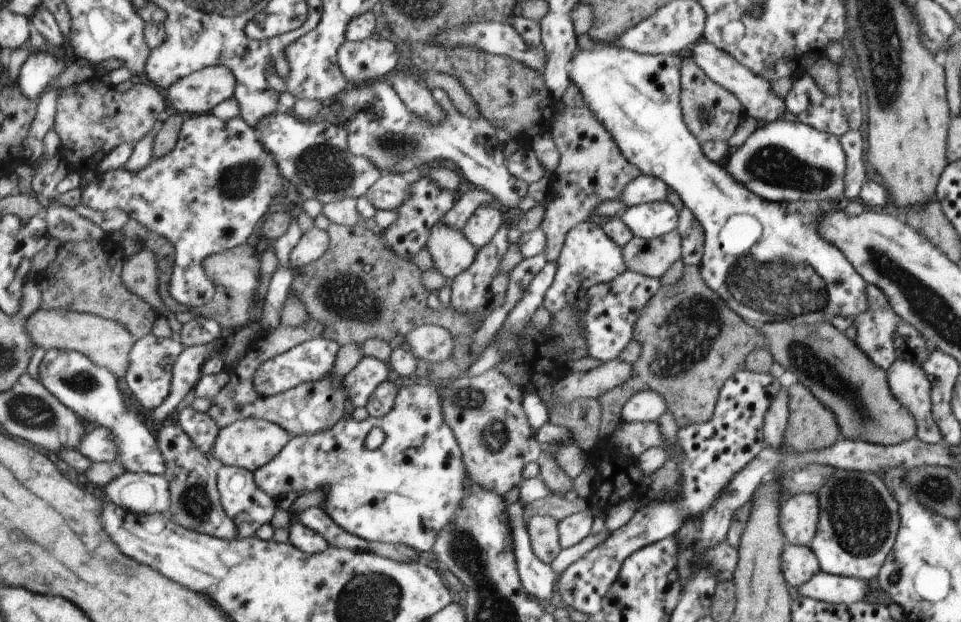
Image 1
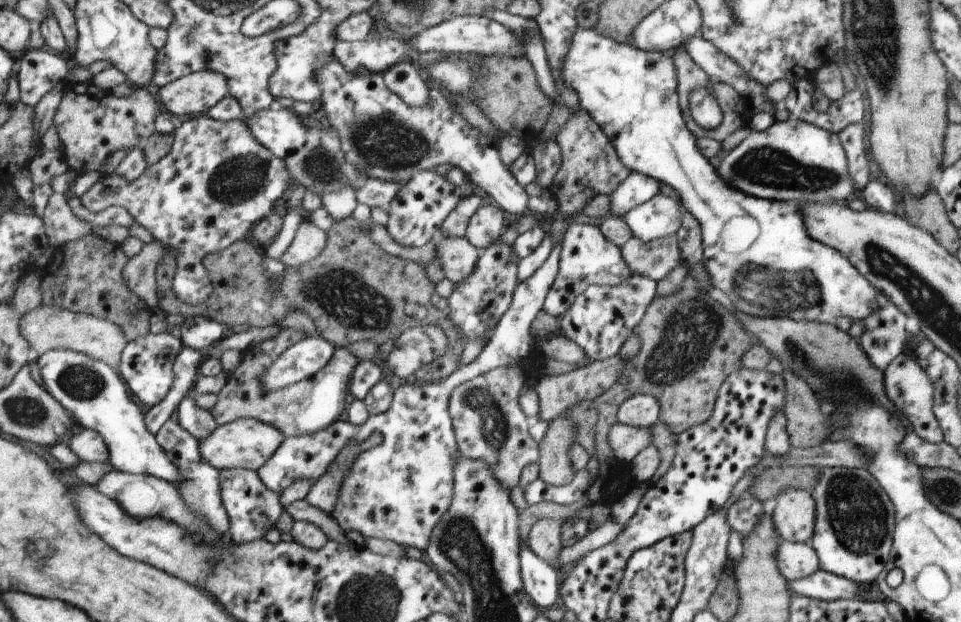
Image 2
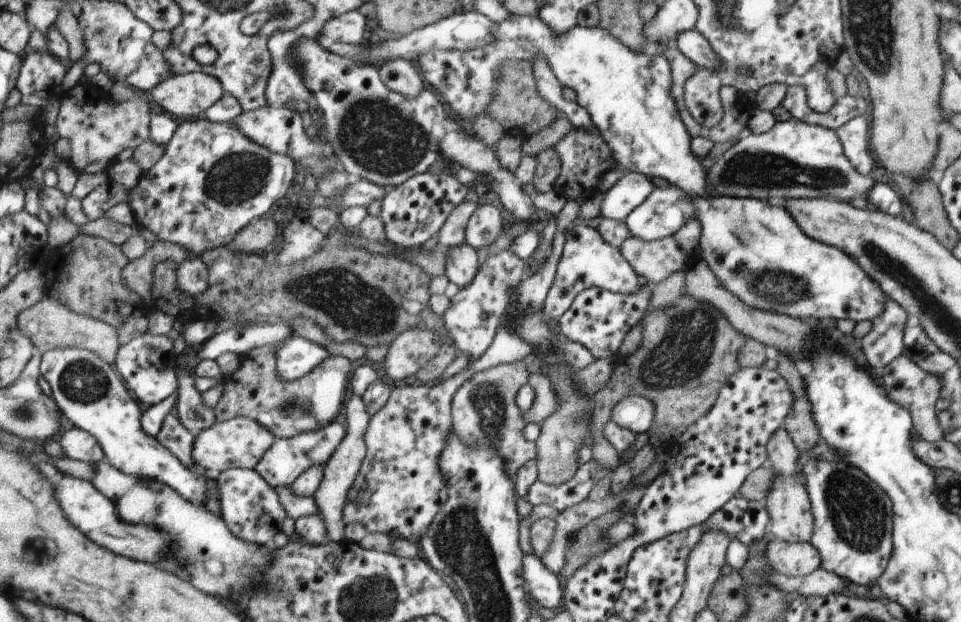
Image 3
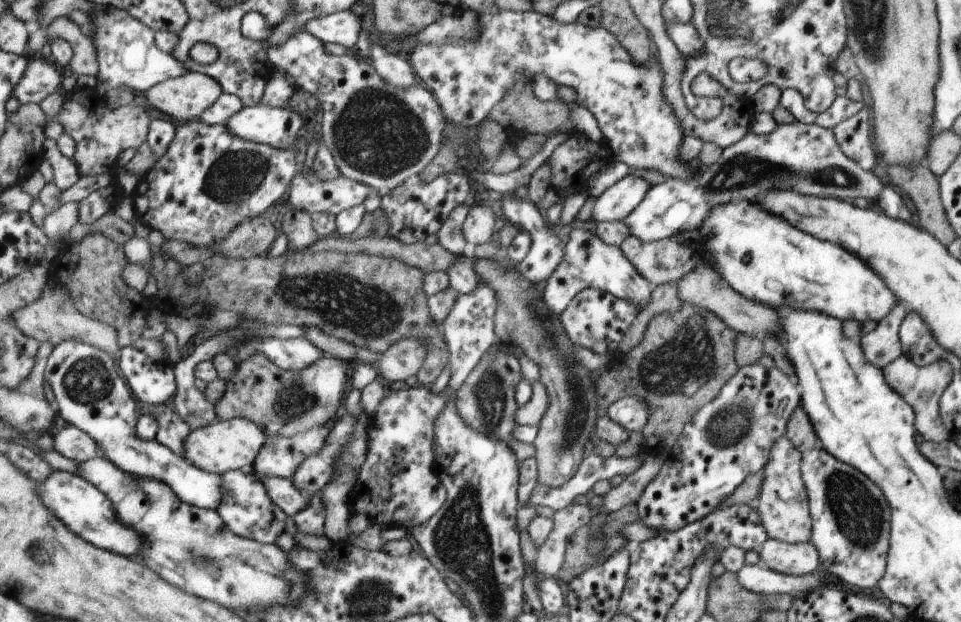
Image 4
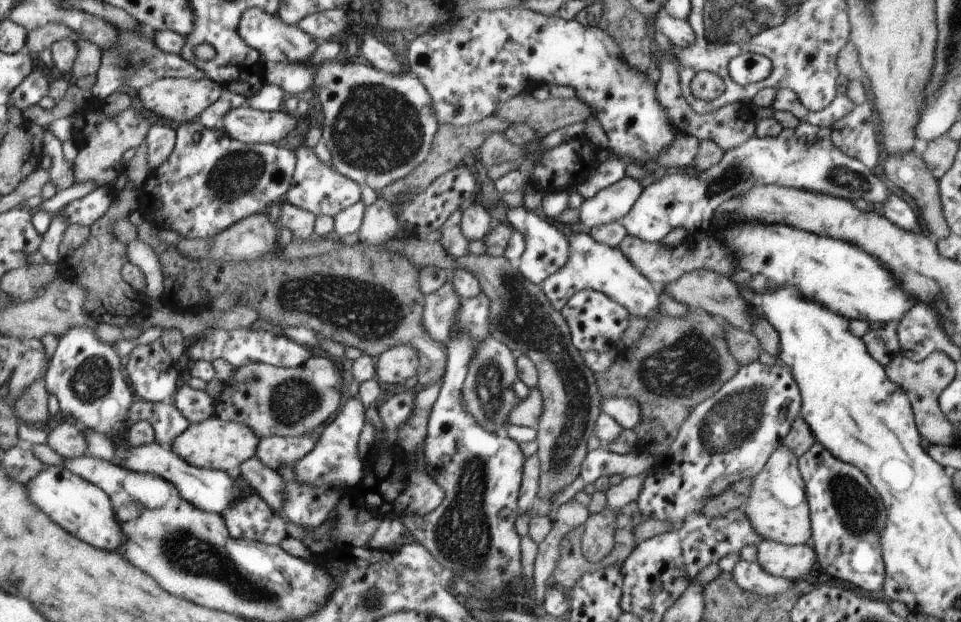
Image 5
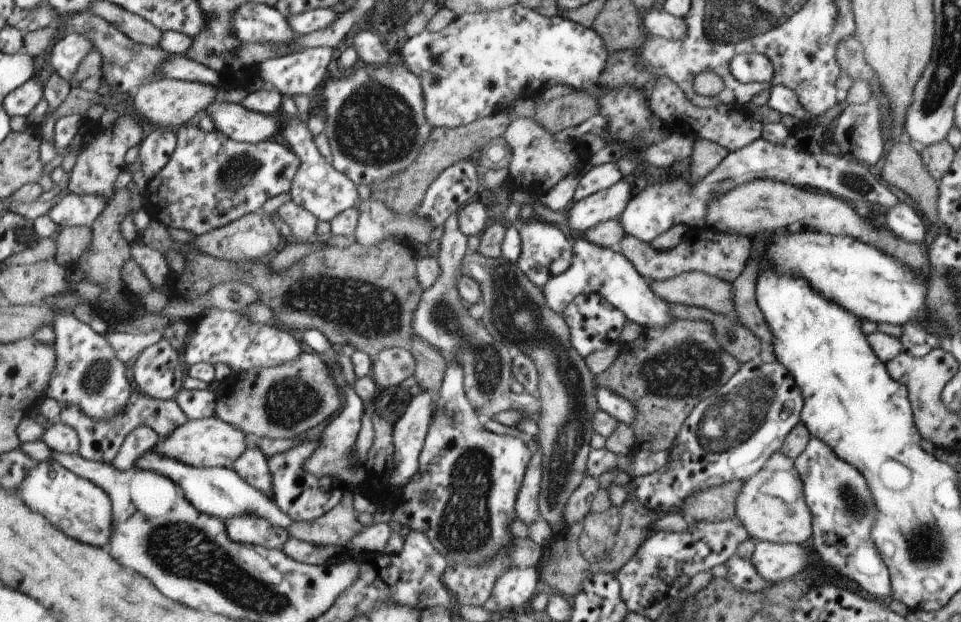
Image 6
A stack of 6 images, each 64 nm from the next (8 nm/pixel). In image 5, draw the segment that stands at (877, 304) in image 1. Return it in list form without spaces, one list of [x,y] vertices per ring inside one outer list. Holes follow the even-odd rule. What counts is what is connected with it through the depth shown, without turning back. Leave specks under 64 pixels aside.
[[[889,320],[878,330],[870,330],[861,338],[863,344],[867,344],[869,356],[881,366],[889,364],[893,358],[900,355],[900,345],[896,336],[897,324],[895,320]]]

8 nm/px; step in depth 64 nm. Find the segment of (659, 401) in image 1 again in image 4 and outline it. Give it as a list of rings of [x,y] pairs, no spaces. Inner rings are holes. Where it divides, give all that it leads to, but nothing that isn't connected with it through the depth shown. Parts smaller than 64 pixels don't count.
[[[626,396],[609,404],[605,415],[627,432],[641,432],[646,425],[648,414],[649,409],[645,401],[634,396]]]

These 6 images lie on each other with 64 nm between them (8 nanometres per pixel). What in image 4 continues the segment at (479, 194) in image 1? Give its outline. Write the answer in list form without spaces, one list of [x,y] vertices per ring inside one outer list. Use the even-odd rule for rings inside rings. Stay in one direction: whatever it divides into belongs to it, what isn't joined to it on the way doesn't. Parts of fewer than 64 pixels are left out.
[[[462,205],[456,206],[443,221],[443,224],[436,232],[437,244],[441,245],[447,252],[459,256],[463,253],[463,246],[465,246],[465,240],[463,240],[462,224],[466,219],[468,212],[470,212],[470,206]]]

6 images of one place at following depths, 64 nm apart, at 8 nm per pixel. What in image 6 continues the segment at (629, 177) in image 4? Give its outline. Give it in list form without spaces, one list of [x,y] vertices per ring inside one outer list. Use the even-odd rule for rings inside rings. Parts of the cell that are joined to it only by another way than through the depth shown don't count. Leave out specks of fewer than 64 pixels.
[[[618,181],[607,190],[595,192],[573,204],[566,212],[565,224],[575,232],[584,232],[599,222],[618,219],[634,192],[631,184]]]

